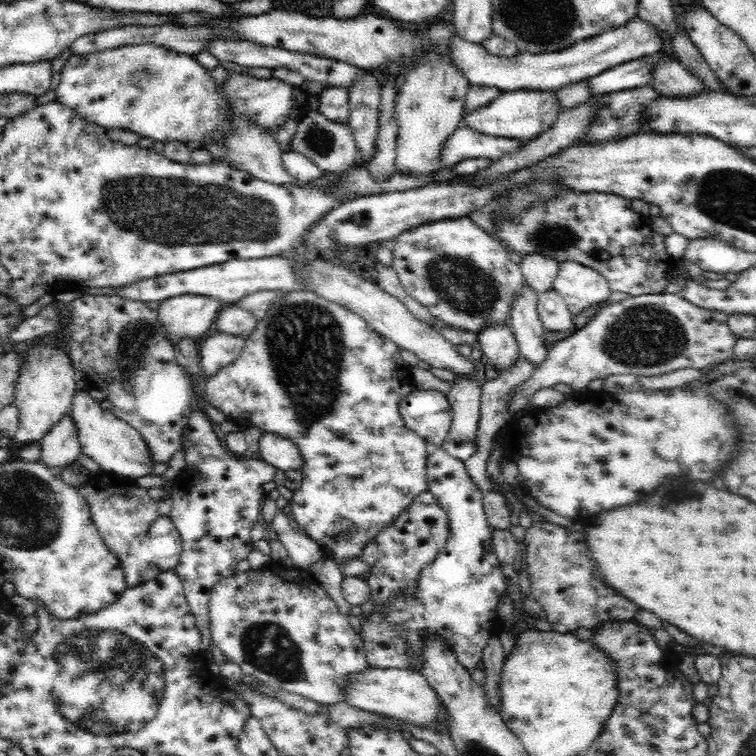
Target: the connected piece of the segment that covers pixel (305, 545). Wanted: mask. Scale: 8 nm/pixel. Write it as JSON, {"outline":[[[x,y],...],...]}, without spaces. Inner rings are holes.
{"outline":[[[283,509],[276,510],[276,515],[271,521],[271,528],[277,540],[285,546],[288,558],[297,569],[308,569],[312,563],[318,562],[322,558],[322,547],[310,537],[302,536],[290,526],[291,522]]]}

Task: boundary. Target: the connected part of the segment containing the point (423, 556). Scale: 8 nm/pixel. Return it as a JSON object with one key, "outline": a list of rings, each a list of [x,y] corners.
{"outline":[[[422,492],[416,496],[408,508],[395,517],[389,526],[383,527],[372,541],[376,545],[377,559],[365,576],[372,589],[372,603],[376,613],[387,617],[387,605],[403,596],[405,600],[414,598],[418,592],[418,581],[421,570],[428,566],[442,550],[449,536],[449,525],[446,512],[436,503],[430,492]]]}

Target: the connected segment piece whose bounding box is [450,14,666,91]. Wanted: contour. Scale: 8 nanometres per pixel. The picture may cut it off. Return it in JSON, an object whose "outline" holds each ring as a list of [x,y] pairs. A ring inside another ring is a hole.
{"outline":[[[638,17],[618,28],[607,29],[597,36],[578,40],[571,47],[552,53],[518,53],[512,58],[493,56],[482,46],[464,41],[456,35],[450,42],[453,61],[471,85],[496,87],[501,91],[512,90],[560,90],[570,82],[591,79],[615,66],[662,52],[666,44],[663,30]]]}

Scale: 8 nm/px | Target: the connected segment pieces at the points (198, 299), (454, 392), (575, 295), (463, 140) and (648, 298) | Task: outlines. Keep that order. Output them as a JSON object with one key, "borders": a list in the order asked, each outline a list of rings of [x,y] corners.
{"borders":[[[[180,294],[155,304],[158,318],[165,326],[167,337],[174,343],[182,336],[202,339],[212,333],[212,322],[217,319],[220,307],[218,298],[201,294]]],[[[472,377],[456,379],[447,394],[452,409],[450,428],[440,447],[465,464],[476,454],[481,389]]],[[[574,260],[558,264],[552,288],[565,300],[574,315],[610,296],[609,282],[597,270]]],[[[459,125],[444,142],[438,161],[440,168],[452,169],[460,161],[472,158],[487,158],[498,160],[504,154],[514,152],[522,141],[512,141],[507,138],[488,136],[472,130],[470,127]]],[[[641,294],[640,296],[626,296],[620,302],[614,302],[602,310],[594,310],[594,318],[570,338],[555,342],[546,350],[546,358],[535,365],[528,380],[520,386],[512,388],[512,398],[508,402],[508,413],[513,418],[526,408],[529,398],[543,388],[552,388],[555,384],[568,384],[576,393],[587,393],[586,385],[595,378],[606,378],[610,374],[634,374],[636,376],[656,376],[668,374],[673,370],[694,368],[696,370],[708,369],[711,365],[724,362],[728,358],[736,358],[734,345],[737,336],[733,333],[727,322],[718,322],[711,310],[702,310],[694,303],[686,300],[680,294]]]]}

